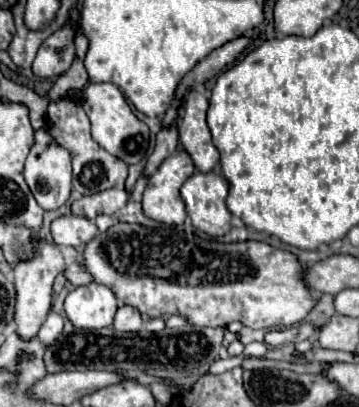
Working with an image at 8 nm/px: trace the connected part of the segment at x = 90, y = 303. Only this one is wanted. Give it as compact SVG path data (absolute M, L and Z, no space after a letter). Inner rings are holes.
M99 283L73 289L65 299L67 319L77 329L101 329L113 323L117 297L111 289Z

